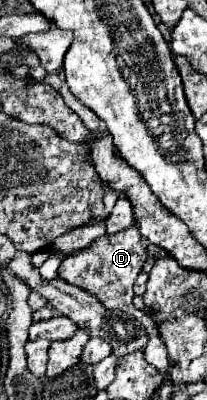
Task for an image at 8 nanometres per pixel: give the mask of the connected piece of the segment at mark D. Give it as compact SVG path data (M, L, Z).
M133 225L125 231L119 231L117 235L103 235L99 239L95 239L89 247L69 255L69 259L65 259L65 263L61 263L61 271L59 277L65 279L69 285L75 287L83 287L83 291L87 291L89 295L97 297L97 301L109 309L109 311L124 311L137 319L145 327L149 333L149 345L143 349L145 359L161 369L161 373L165 375L165 383L171 383L169 379L169 363L167 363L167 351L165 351L165 343L159 337L159 331L153 321L144 311L134 308L133 306L133 283L137 279L137 275L143 271L143 265L147 261L147 249L141 243L141 235L139 235L139 227Z

